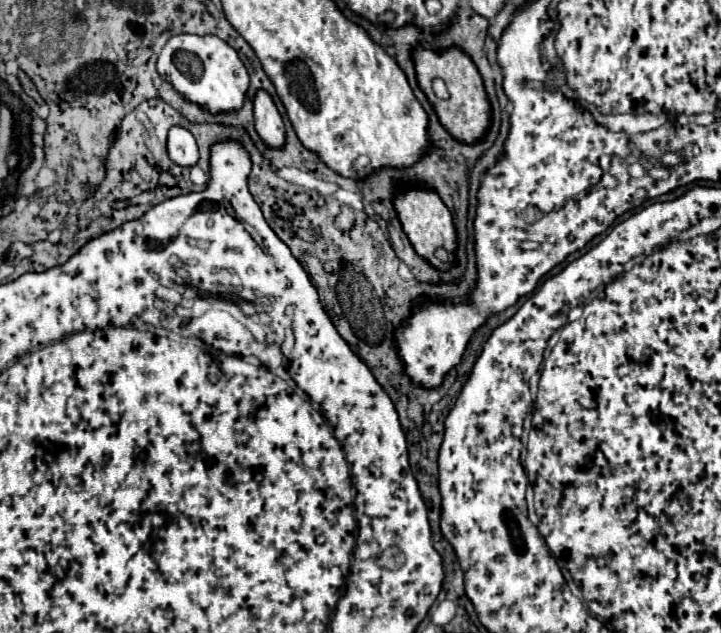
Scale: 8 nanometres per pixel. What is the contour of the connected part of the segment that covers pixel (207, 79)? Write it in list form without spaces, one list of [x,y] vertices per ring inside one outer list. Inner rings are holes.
[[[173,35],[157,59],[157,71],[185,99],[201,105],[211,113],[239,109],[249,87],[249,75],[237,51],[217,35]]]

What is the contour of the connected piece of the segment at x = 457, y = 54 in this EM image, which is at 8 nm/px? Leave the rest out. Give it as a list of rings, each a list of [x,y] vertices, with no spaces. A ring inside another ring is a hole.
[[[413,49],[413,61],[417,61],[417,83],[421,85],[421,91],[427,95],[429,103],[433,105],[441,125],[461,143],[475,143],[481,139],[489,127],[489,115],[491,107],[483,89],[481,75],[475,67],[475,63],[469,59],[467,53],[461,53],[461,49],[445,49],[445,53],[433,53],[433,49]],[[441,77],[447,85],[449,99],[439,99],[433,93],[431,79]]]

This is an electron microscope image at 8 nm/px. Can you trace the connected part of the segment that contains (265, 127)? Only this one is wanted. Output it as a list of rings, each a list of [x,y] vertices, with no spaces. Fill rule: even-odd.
[[[263,89],[257,91],[255,99],[255,129],[261,135],[261,139],[269,147],[281,147],[285,143],[285,129],[283,129],[283,119],[271,99],[271,95]]]

